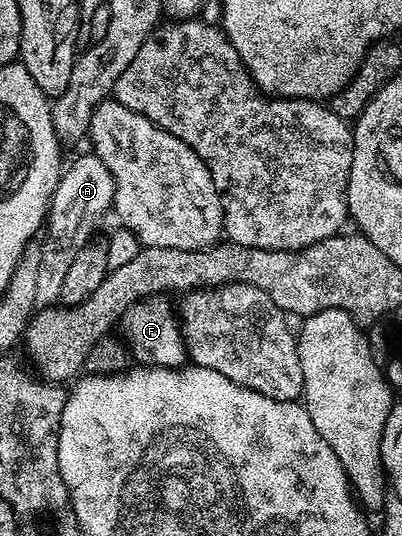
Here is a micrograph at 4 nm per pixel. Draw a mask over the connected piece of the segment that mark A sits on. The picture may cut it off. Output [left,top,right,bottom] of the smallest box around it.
[36,153,114,307]

